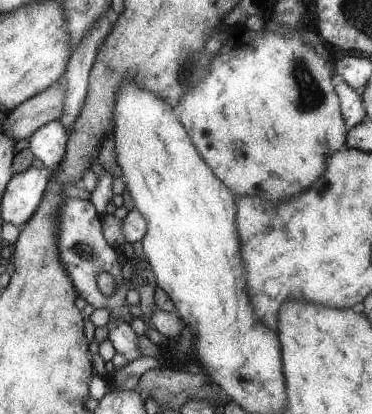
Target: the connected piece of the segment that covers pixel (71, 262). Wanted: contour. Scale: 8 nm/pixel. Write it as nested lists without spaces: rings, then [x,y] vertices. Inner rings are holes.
[[[64,196],[64,207],[60,212],[60,256],[77,291],[88,304],[93,305],[95,309],[105,307],[111,317],[117,317],[120,321],[125,321],[130,325],[133,315],[129,310],[131,305],[125,296],[133,289],[133,286],[131,281],[129,283],[121,275],[121,257],[117,249],[107,243],[103,229],[101,229],[101,217],[96,207],[93,207],[91,200]],[[103,271],[111,273],[117,281],[117,290],[109,297],[103,295],[97,286],[97,276]]]

